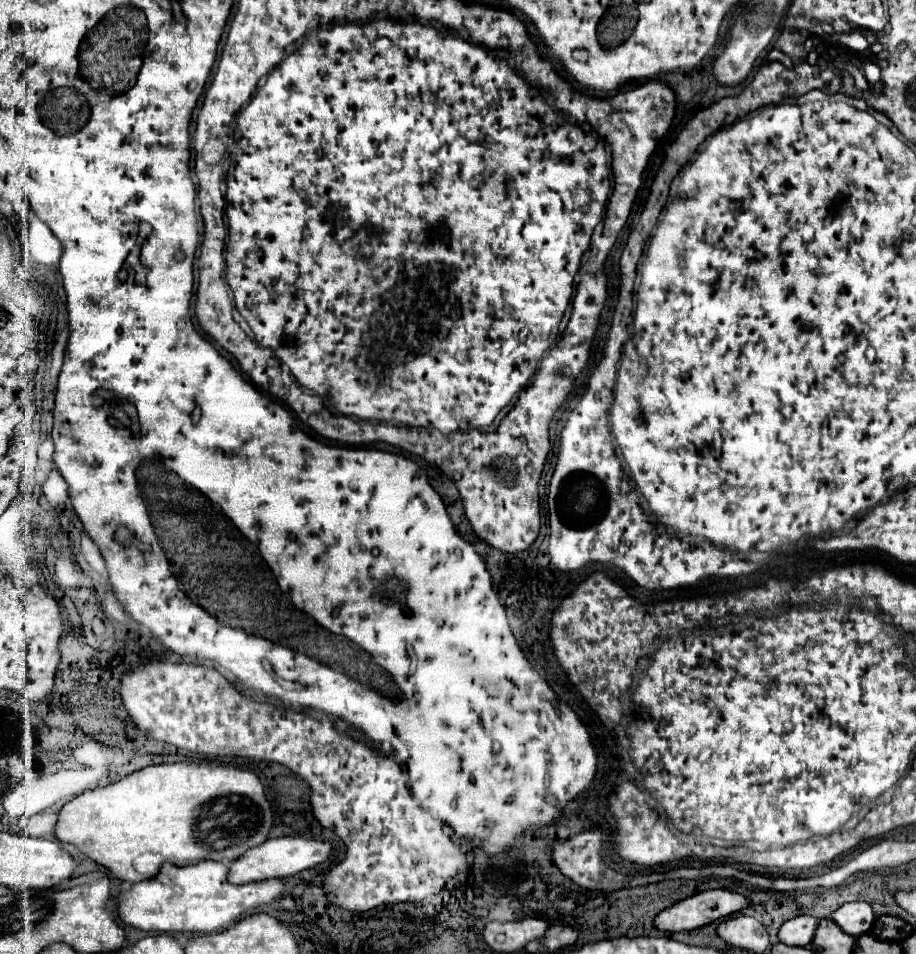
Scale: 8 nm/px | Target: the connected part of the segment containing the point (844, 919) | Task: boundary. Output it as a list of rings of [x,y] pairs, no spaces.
[[[849,902],[833,912],[833,922],[849,936],[861,936],[873,926],[873,912],[867,902]]]

